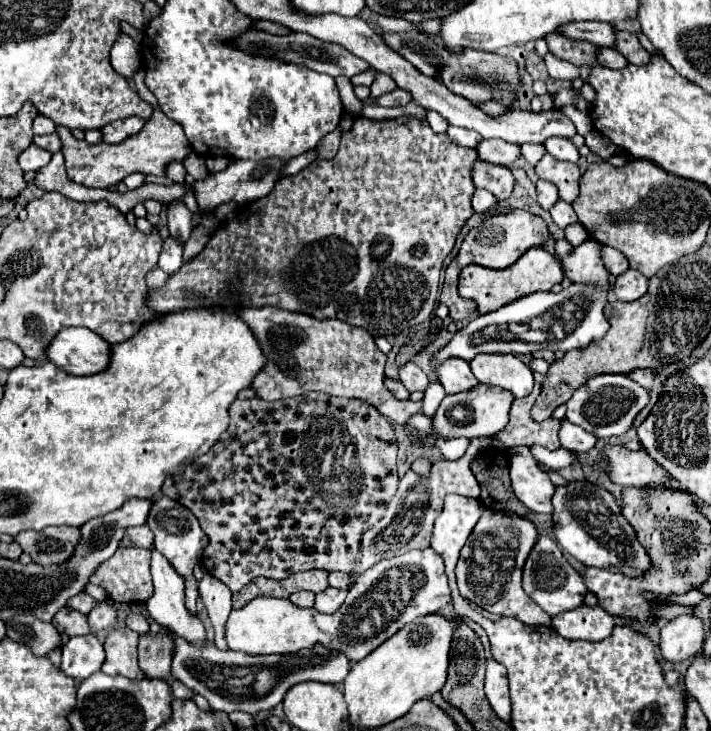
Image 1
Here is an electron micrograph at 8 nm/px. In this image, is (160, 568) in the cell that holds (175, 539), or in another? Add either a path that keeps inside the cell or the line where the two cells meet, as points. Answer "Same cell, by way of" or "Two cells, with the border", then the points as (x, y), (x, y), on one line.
Two cells, with the border (154, 547), (157, 552), (160, 552), (171, 563), (172, 569), (175, 569), (175, 572), (183, 578), (186, 607), (193, 614), (196, 614)

